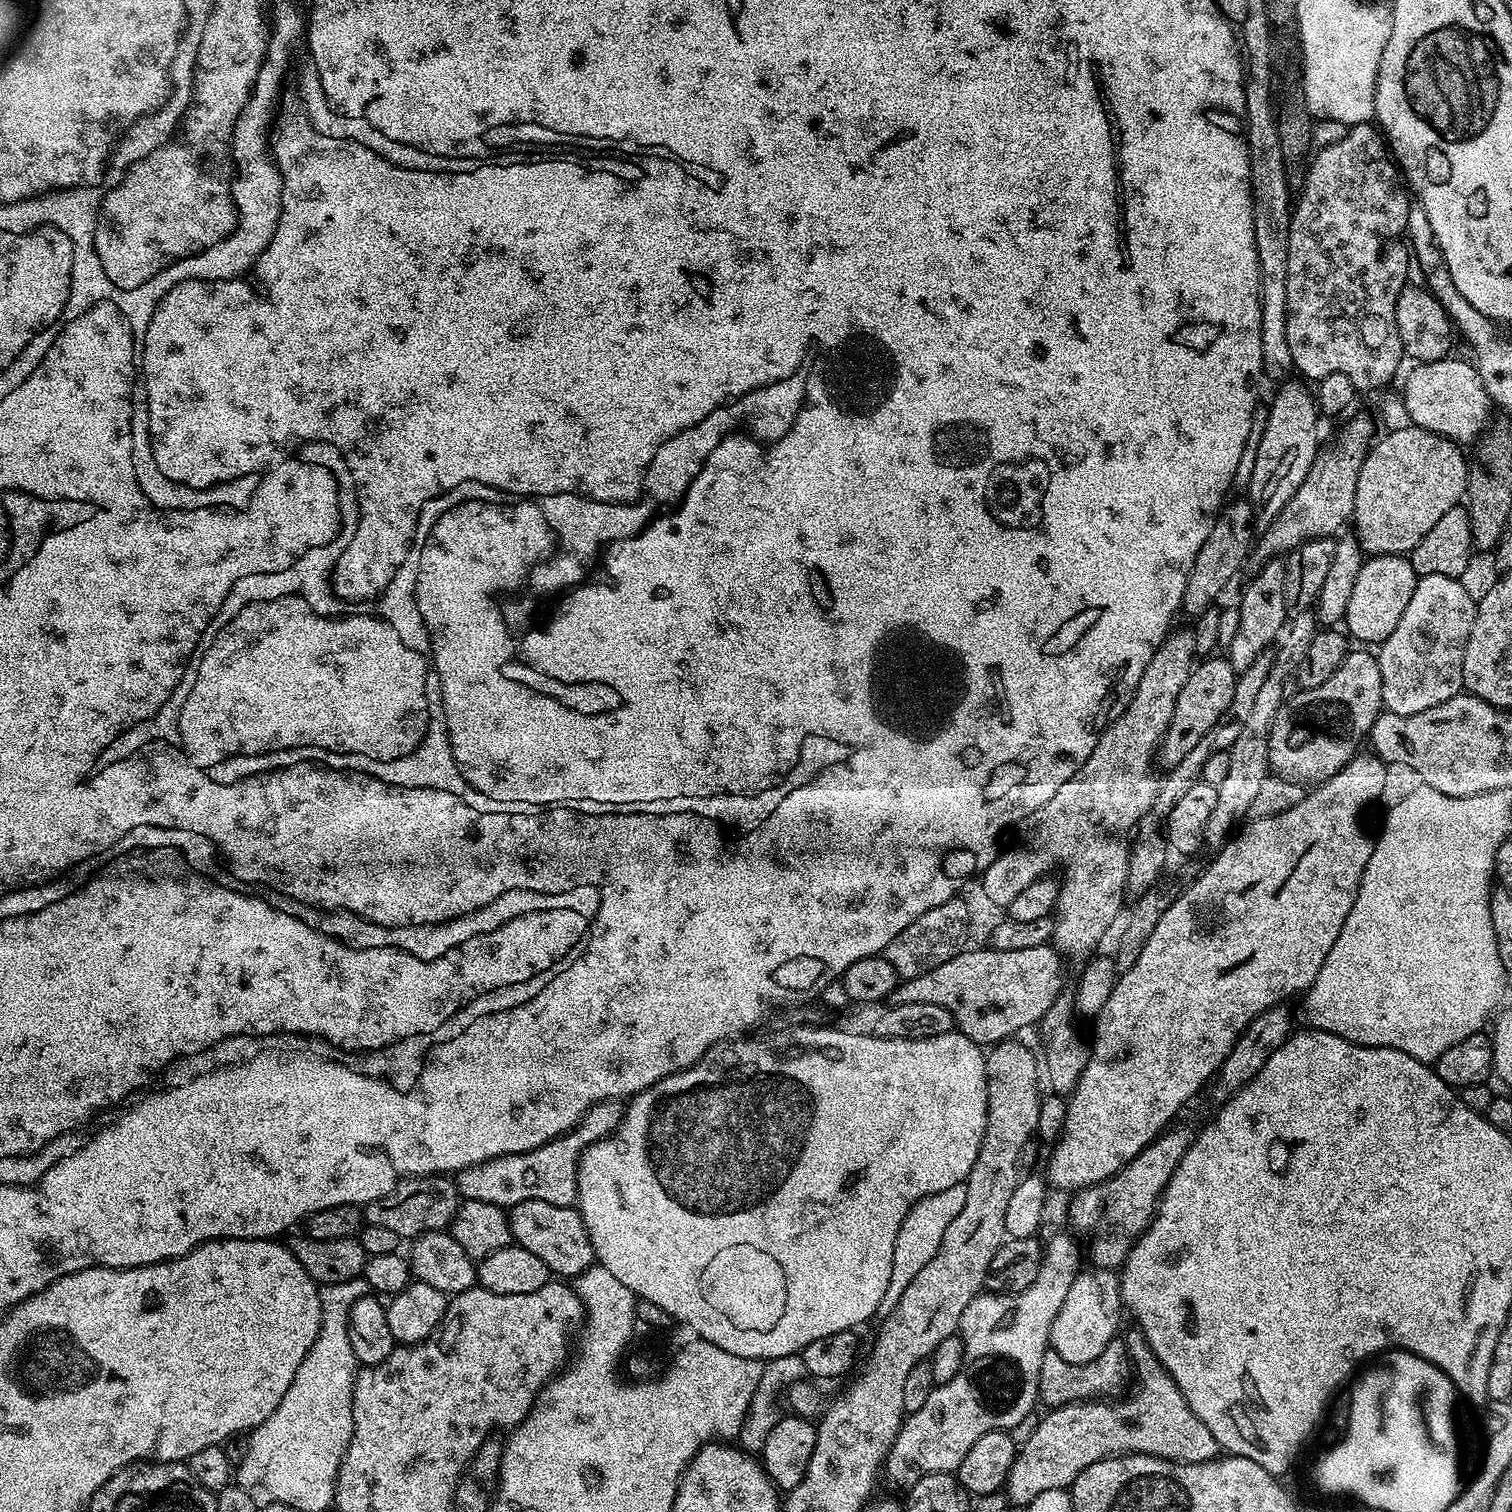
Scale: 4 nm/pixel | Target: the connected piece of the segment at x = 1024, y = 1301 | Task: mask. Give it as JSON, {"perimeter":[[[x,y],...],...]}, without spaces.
{"perimeter":[[[1067,1231],[1060,1232],[1046,1240],[1044,1260],[1040,1263],[1038,1278],[1026,1286],[1026,1290],[1012,1294],[981,1294],[962,1310],[960,1319],[959,1338],[964,1344],[962,1370],[950,1378],[948,1384],[937,1384],[933,1387],[930,1398],[917,1412],[911,1413],[900,1426],[900,1433],[892,1443],[892,1449],[884,1461],[883,1475],[896,1488],[907,1490],[926,1474],[939,1472],[955,1473],[958,1466],[962,1466],[962,1458],[966,1458],[966,1450],[982,1438],[982,1434],[991,1432],[1008,1432],[1026,1414],[1030,1414],[1037,1407],[1040,1394],[1040,1371],[1042,1358],[1049,1351],[1050,1330],[1054,1318],[1058,1318],[1058,1310],[1062,1310],[1062,1302],[1066,1302],[1066,1294],[1074,1278],[1082,1271],[1082,1248],[1076,1245],[1077,1237]]]}

